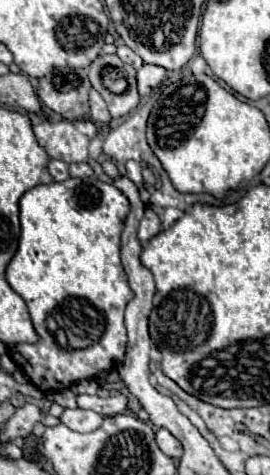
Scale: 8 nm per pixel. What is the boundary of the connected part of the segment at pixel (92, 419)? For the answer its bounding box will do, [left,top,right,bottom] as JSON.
[60,408,102,432]

